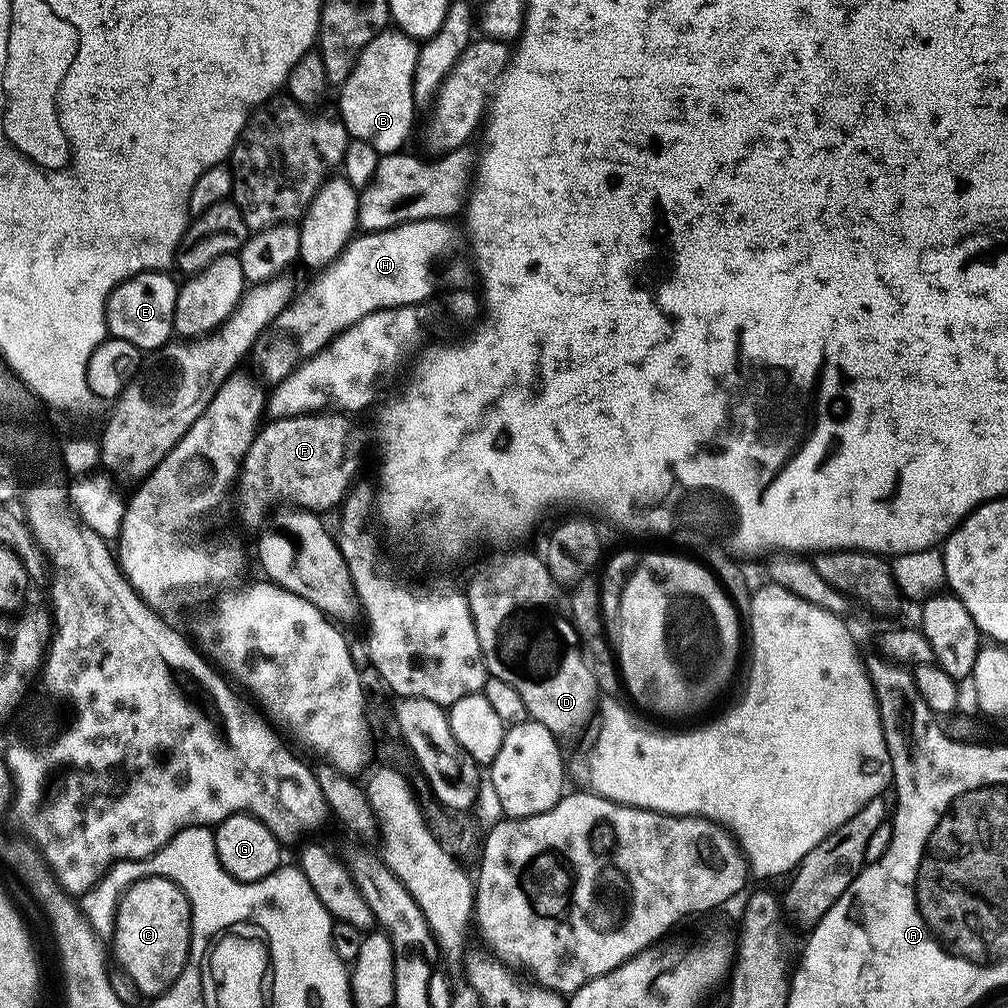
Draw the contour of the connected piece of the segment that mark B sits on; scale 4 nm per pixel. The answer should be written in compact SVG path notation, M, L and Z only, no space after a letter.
M385 30L364 45L355 57L354 63L344 80L344 89L340 92L339 119L344 121L349 137L362 142L370 142L374 150L381 154L401 151L412 132L412 115L418 111L414 94L414 74L416 59L420 49L417 41L399 30Z

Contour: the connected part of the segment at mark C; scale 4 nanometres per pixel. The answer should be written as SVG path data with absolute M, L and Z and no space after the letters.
M164 876L137 878L116 905L110 943L116 947L120 968L148 998L155 998L182 974L192 945L192 907L186 894Z

